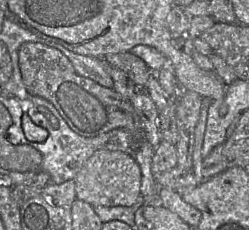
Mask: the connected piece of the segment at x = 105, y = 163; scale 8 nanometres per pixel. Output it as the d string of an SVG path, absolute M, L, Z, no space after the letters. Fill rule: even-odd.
M99 149L83 164L74 181L76 197L92 206L132 206L141 195L142 173L131 154Z

